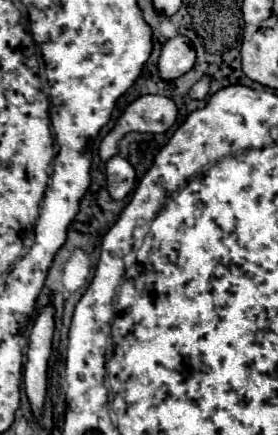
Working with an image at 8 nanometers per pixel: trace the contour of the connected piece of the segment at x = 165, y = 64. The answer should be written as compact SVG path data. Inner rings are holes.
M174 36L172 40L168 40L162 46L162 54L160 54L160 60L158 60L160 78L170 82L170 80L184 76L194 66L194 60L196 60L196 54L190 48L188 38Z

